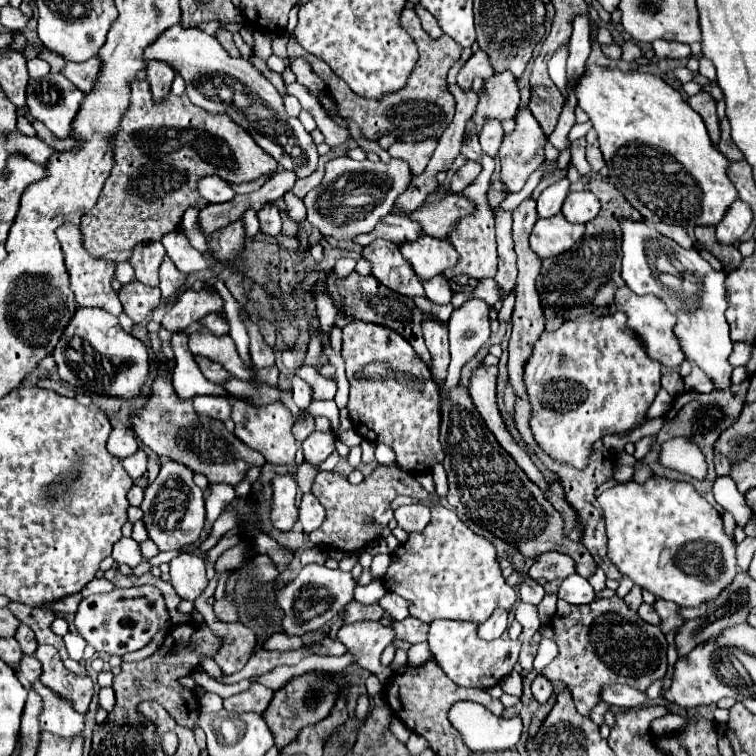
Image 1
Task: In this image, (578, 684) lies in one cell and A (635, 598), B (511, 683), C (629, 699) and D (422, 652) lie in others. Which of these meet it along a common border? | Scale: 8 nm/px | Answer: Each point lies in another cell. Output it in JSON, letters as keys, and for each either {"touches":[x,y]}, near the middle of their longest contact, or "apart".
{"A":{"touches":[629,606]},"B":"apart","C":{"touches":[621,684]},"D":"apart"}

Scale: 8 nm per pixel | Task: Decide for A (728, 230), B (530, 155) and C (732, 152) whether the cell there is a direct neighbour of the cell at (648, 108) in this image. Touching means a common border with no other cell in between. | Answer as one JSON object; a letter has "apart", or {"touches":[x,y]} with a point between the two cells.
{"A":{"touches":[726,210]},"B":"apart","C":{"touches":[722,153]}}

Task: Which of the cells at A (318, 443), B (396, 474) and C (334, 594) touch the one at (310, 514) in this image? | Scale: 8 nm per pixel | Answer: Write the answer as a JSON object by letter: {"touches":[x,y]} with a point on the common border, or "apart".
{"A":"apart","B":{"touches":[323,508]},"C":"apart"}

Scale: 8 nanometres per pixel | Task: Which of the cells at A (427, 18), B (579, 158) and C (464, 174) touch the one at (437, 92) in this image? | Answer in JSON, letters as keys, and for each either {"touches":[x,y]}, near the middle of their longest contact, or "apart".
{"A":{"touches":[423,27]},"B":"apart","C":"apart"}

